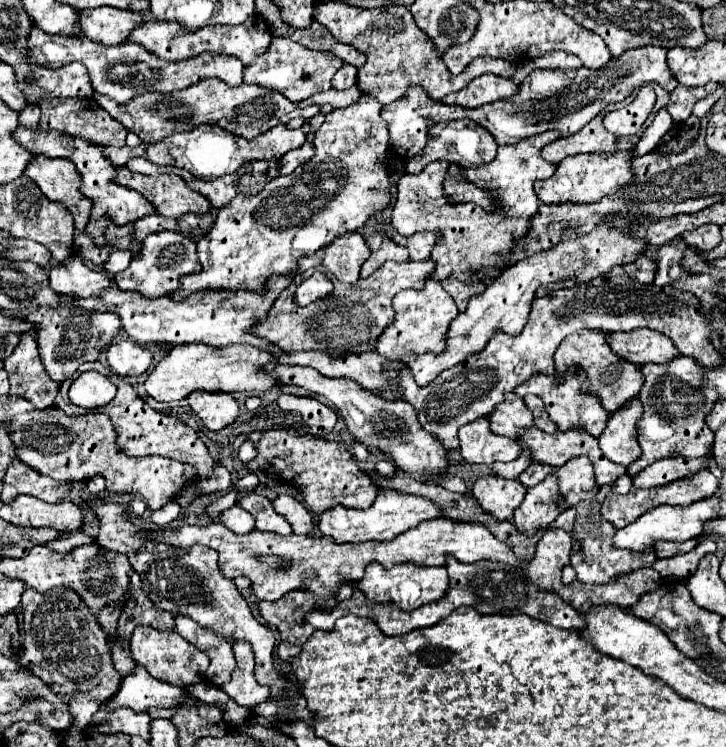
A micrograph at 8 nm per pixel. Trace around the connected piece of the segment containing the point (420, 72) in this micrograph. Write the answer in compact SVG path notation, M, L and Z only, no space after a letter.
M318 1L314 7L314 19L320 25L324 25L340 43L346 43L366 55L366 65L358 69L356 85L364 95L378 99L382 105L388 105L398 97L402 97L408 85L422 85L432 99L442 101L448 93L464 89L468 81L484 73L494 73L510 79L516 69L516 63L510 63L510 61L478 57L460 75L448 73L448 67L444 65L442 57L436 53L436 45L432 45L432 39L416 27L412 13L408 11L408 7L402 7L402 5L390 5L390 7L378 7L378 9L356 9L346 3Z

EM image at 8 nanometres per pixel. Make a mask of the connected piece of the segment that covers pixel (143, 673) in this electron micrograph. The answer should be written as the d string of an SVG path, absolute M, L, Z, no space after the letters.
M136 667L132 675L124 677L120 683L120 689L102 703L104 709L118 709L118 707L130 707L134 711L146 711L150 717L164 717L170 719L174 709L178 705L194 705L198 703L188 693L184 693L182 687L162 683L154 679L144 667Z

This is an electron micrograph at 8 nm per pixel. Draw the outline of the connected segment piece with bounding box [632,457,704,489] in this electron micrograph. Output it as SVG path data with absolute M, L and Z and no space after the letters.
M704 457L702 459L664 459L664 461L656 461L654 465L650 465L648 469L640 471L634 479L632 485L634 487L658 487L670 481L676 481L678 477L684 477L696 469L700 469L704 465Z

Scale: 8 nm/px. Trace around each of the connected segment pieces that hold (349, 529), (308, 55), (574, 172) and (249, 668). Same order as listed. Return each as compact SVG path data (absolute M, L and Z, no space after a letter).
M380 489L376 501L368 509L350 509L350 507L334 507L322 513L318 517L318 529L336 539L337 543L359 543L364 541L390 541L396 535L408 531L410 527L418 525L420 521L426 519L436 519L442 517L440 507L420 495L410 495L410 493L398 493L396 489Z
M274 37L268 47L268 53L260 55L254 63L244 67L244 83L280 91L292 103L300 103L320 91L328 91L332 87L330 81L340 67L342 59L338 59L334 53L310 51L308 47L302 47L300 43L294 43L286 37Z
M580 153L566 157L558 163L554 175L546 181L536 183L536 195L542 203L592 203L606 195L616 193L622 185L632 181L632 153Z
M234 641L234 657L236 669L232 671L230 683L226 683L222 689L242 707L254 707L266 701L270 689L254 679L254 653L250 645L244 641Z

